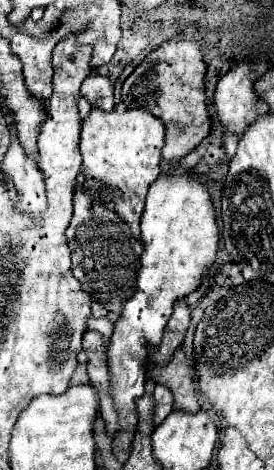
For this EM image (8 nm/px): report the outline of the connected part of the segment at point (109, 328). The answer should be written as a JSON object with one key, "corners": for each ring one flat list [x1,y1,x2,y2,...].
{"corners":[[91,317,91,321,89,321,89,329,99,331,99,333,105,337,105,343,109,343,111,333,113,333,113,323,111,323,107,317,101,317,101,319]]}

